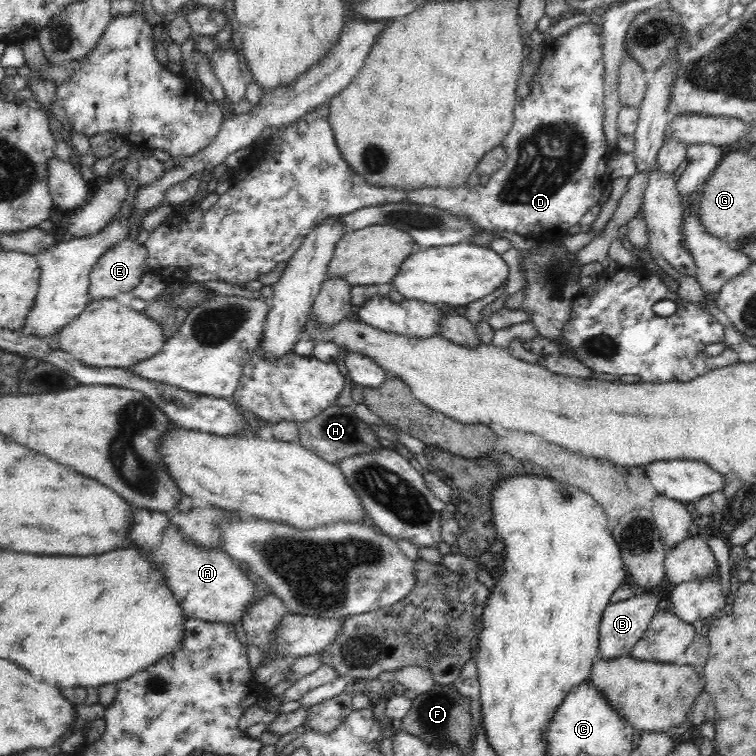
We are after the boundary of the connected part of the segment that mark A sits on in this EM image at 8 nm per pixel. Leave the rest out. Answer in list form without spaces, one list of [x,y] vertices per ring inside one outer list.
[[[134,508],[127,540],[124,546],[137,542],[148,556],[151,554],[155,564],[159,564],[166,584],[187,619],[237,626],[243,622],[246,611],[259,599],[258,589],[242,565],[223,549],[206,549],[188,543],[168,521],[165,513]]]

